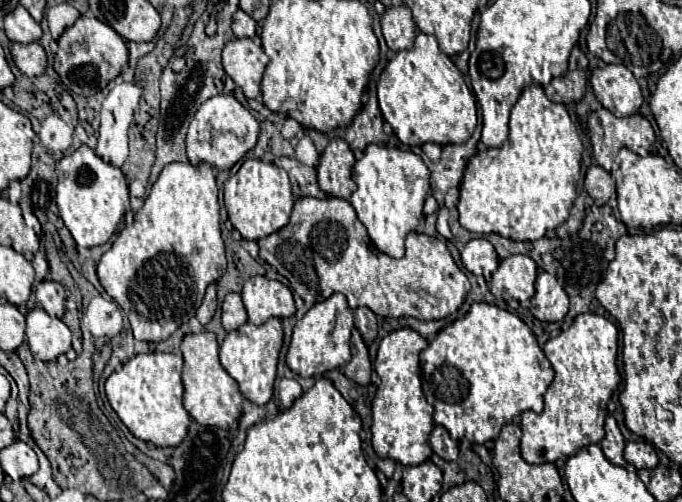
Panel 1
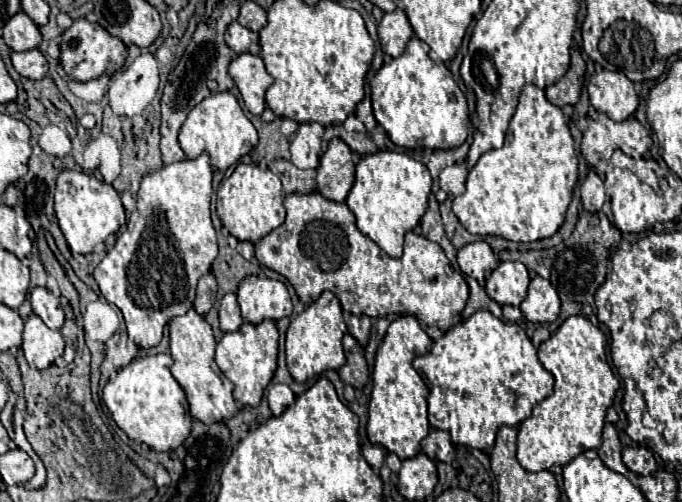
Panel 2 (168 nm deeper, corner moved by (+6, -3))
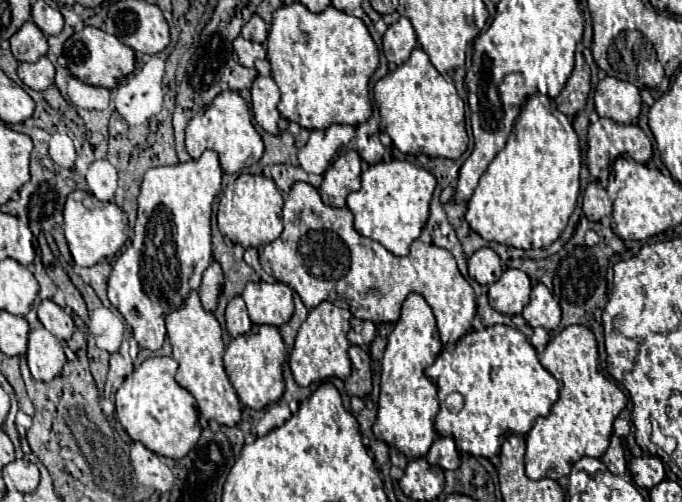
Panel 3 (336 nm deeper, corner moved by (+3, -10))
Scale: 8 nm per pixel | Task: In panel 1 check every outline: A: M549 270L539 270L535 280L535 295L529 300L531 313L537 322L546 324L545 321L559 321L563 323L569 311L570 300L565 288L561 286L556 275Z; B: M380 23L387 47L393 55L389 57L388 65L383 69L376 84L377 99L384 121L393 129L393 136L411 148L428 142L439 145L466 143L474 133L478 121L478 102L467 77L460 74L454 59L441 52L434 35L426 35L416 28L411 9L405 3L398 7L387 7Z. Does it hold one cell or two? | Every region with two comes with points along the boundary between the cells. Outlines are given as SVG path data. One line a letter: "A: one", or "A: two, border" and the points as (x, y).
A: one
B: two, border (419, 31), (414, 37), (410, 48), (392, 53)

